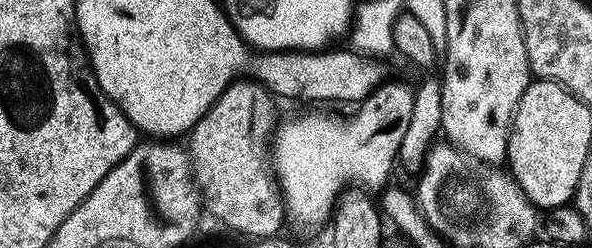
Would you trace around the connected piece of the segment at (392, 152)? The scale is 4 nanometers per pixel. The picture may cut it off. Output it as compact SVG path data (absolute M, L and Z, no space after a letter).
M385 80L365 101L359 102L357 113L348 118L339 117L336 113L300 113L289 121L281 120L276 126L270 152L272 167L284 194L284 207L289 218L300 225L329 224L337 206L340 194L351 186L362 186L368 191L380 191L389 184L388 176L392 165L397 164L402 147L402 135L410 127L410 115L414 112L416 94L413 86L403 85L400 81Z

